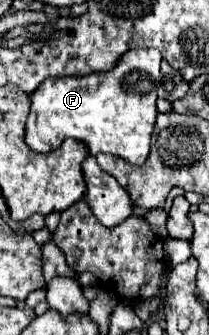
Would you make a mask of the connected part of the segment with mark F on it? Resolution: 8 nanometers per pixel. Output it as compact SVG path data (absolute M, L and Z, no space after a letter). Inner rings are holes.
M134 49L126 51L122 59L118 59L112 71L102 75L84 75L74 79L46 79L38 91L32 95L32 111L26 123L26 143L32 151L48 153L64 141L64 137L74 137L88 145L90 155L96 153L112 153L116 157L126 159L132 165L144 165L150 139L156 123L156 85L160 79L160 51L158 49Z

